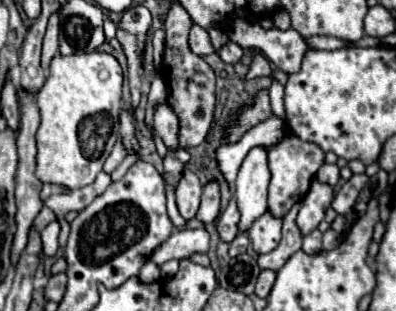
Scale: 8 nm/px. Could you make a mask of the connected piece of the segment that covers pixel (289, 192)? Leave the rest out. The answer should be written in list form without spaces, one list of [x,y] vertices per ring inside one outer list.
[[[290,133],[282,137],[276,145],[268,147],[268,163],[272,175],[268,187],[268,209],[274,217],[284,217],[290,207],[306,195],[316,171],[324,163],[324,151],[316,145],[300,141],[294,133]]]

